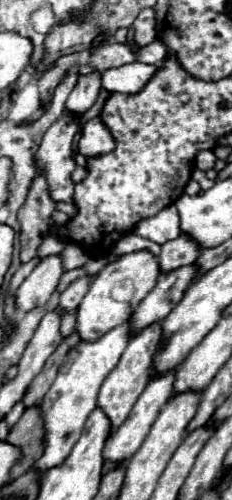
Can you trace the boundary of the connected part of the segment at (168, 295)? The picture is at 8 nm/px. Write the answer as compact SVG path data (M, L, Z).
M197 263L165 273L157 281L155 289L133 311L133 319L137 319L137 327L133 327L133 333L141 331L151 323L163 321L169 315L169 311L183 299L183 293L197 279L197 275L199 275Z

